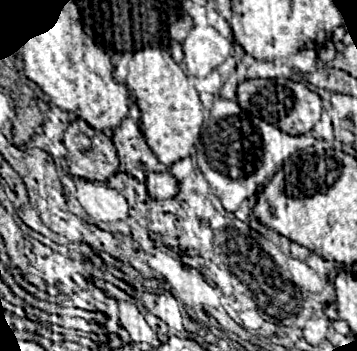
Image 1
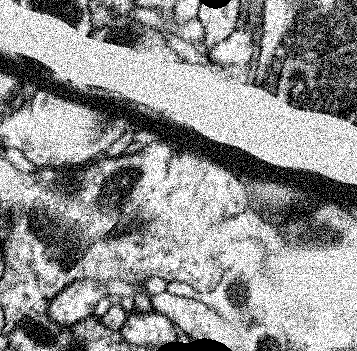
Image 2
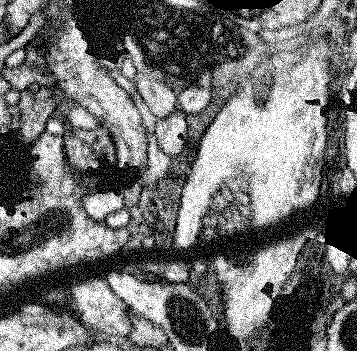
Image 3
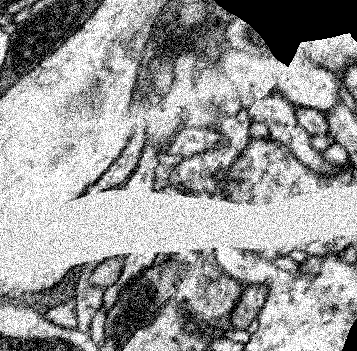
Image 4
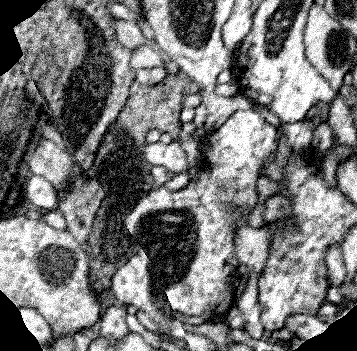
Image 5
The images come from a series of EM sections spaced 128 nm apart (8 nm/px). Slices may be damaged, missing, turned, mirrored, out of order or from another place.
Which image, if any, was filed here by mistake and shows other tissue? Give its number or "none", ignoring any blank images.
1

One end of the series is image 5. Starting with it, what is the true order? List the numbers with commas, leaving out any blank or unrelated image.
5, 2, 3, 4

